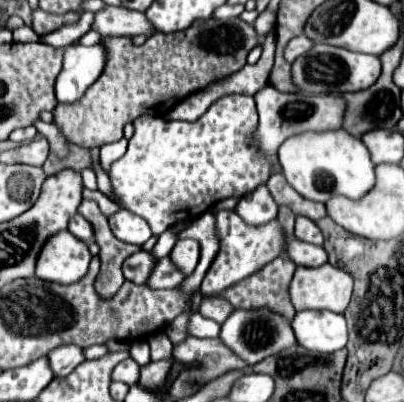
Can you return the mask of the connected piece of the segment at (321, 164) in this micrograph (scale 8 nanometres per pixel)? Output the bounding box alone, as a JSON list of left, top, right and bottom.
[277,129,375,201]

